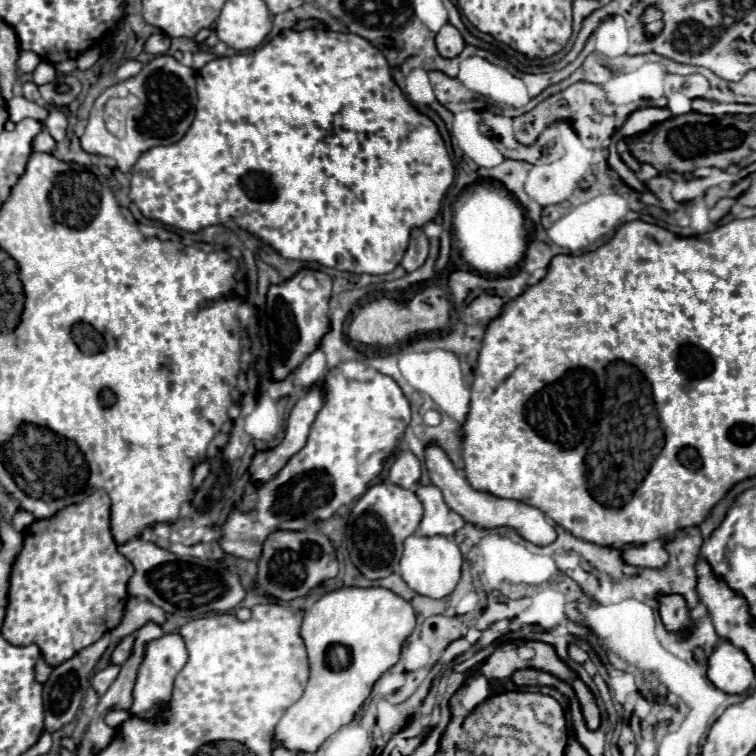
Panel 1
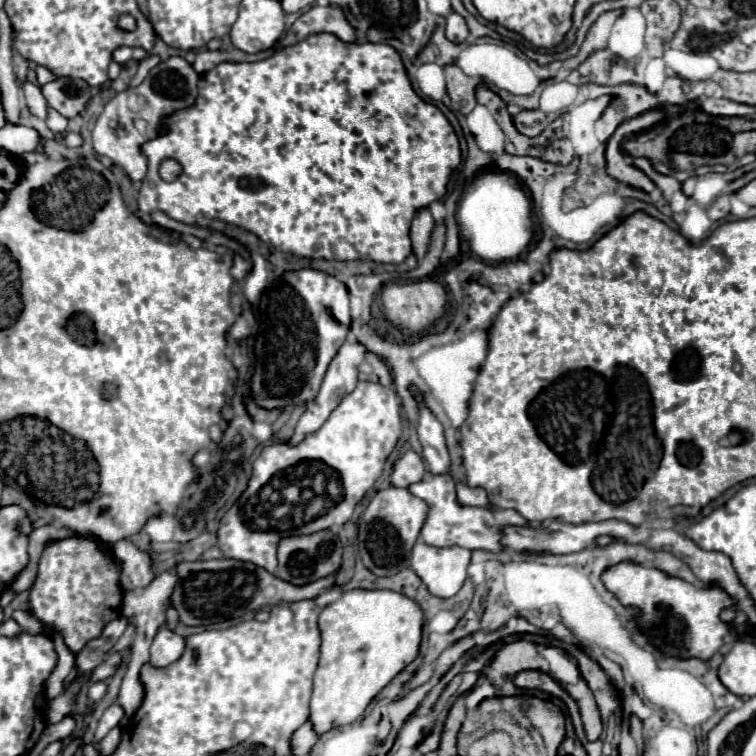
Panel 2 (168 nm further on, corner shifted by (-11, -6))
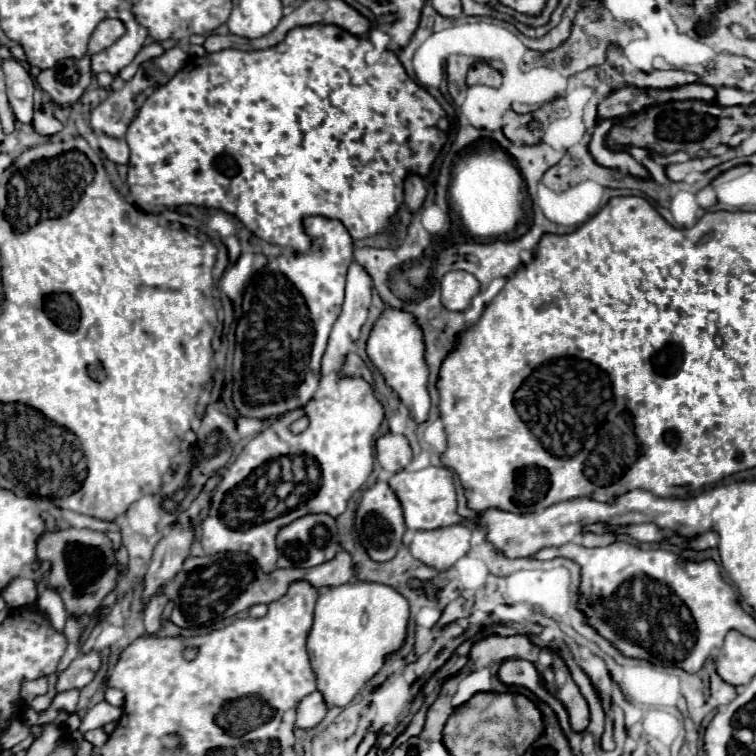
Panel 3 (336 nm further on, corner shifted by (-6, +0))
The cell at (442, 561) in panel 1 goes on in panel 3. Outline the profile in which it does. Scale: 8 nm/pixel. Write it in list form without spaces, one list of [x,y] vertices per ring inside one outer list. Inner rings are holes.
[[[453,524],[451,528],[435,528],[435,532],[417,532],[411,542],[411,554],[427,566],[447,570],[469,550],[473,528]]]

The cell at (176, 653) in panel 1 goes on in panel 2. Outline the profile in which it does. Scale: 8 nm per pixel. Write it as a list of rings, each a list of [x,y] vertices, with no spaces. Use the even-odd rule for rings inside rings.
[[[162,626],[150,648],[150,664],[154,668],[166,668],[172,662],[180,660],[184,650],[186,650],[186,640],[168,630],[166,626]]]

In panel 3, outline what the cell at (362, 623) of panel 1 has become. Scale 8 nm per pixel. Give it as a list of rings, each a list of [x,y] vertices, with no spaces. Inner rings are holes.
[[[341,584],[319,594],[315,620],[307,636],[307,652],[317,674],[317,690],[325,696],[327,706],[343,708],[355,698],[361,686],[381,670],[385,656],[403,644],[407,620],[407,600],[385,584]]]

